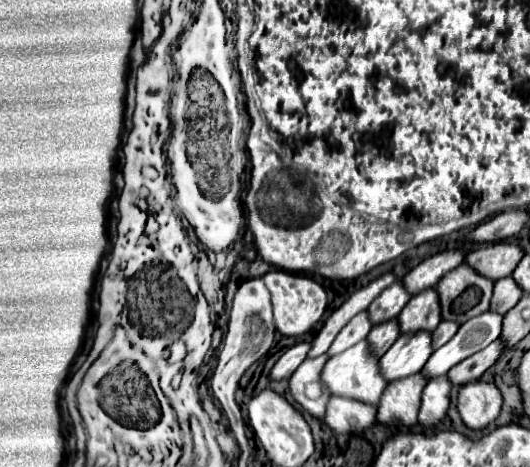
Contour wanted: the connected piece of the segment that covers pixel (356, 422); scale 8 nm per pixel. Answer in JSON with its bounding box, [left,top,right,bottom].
[323,395,377,435]

